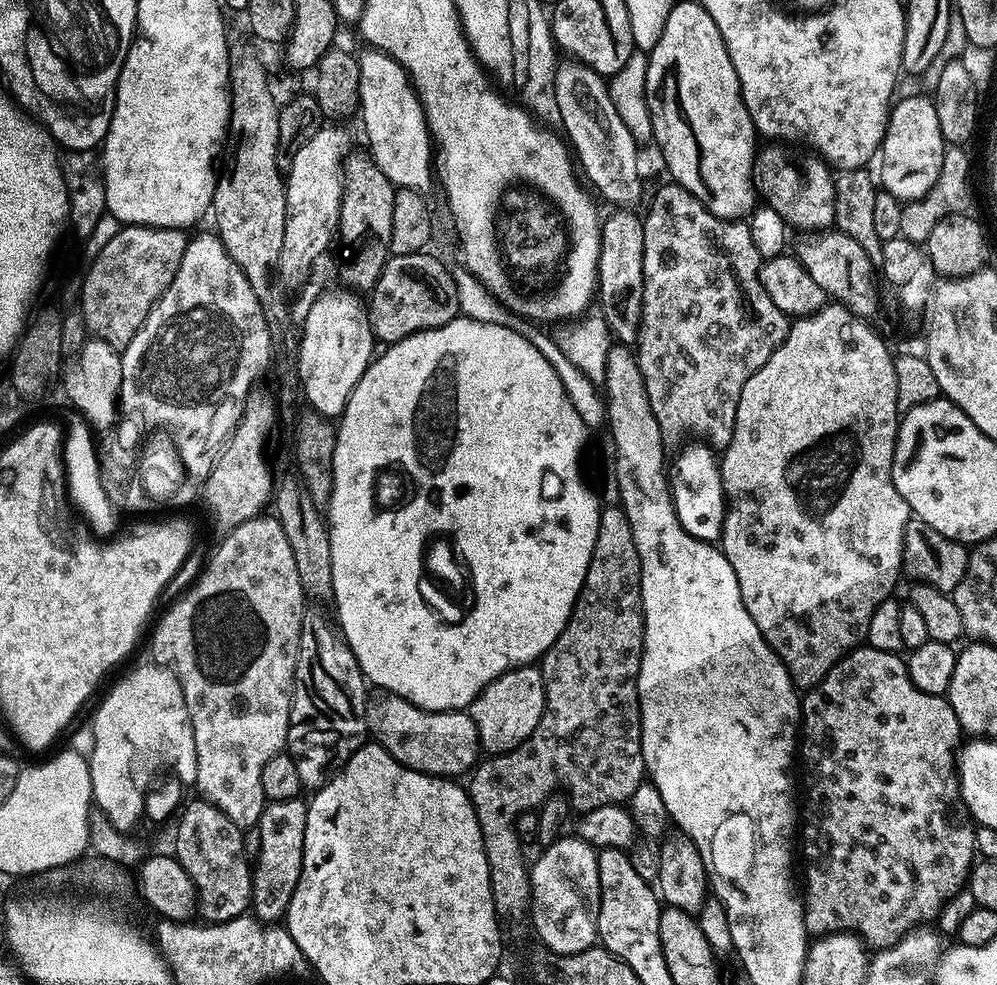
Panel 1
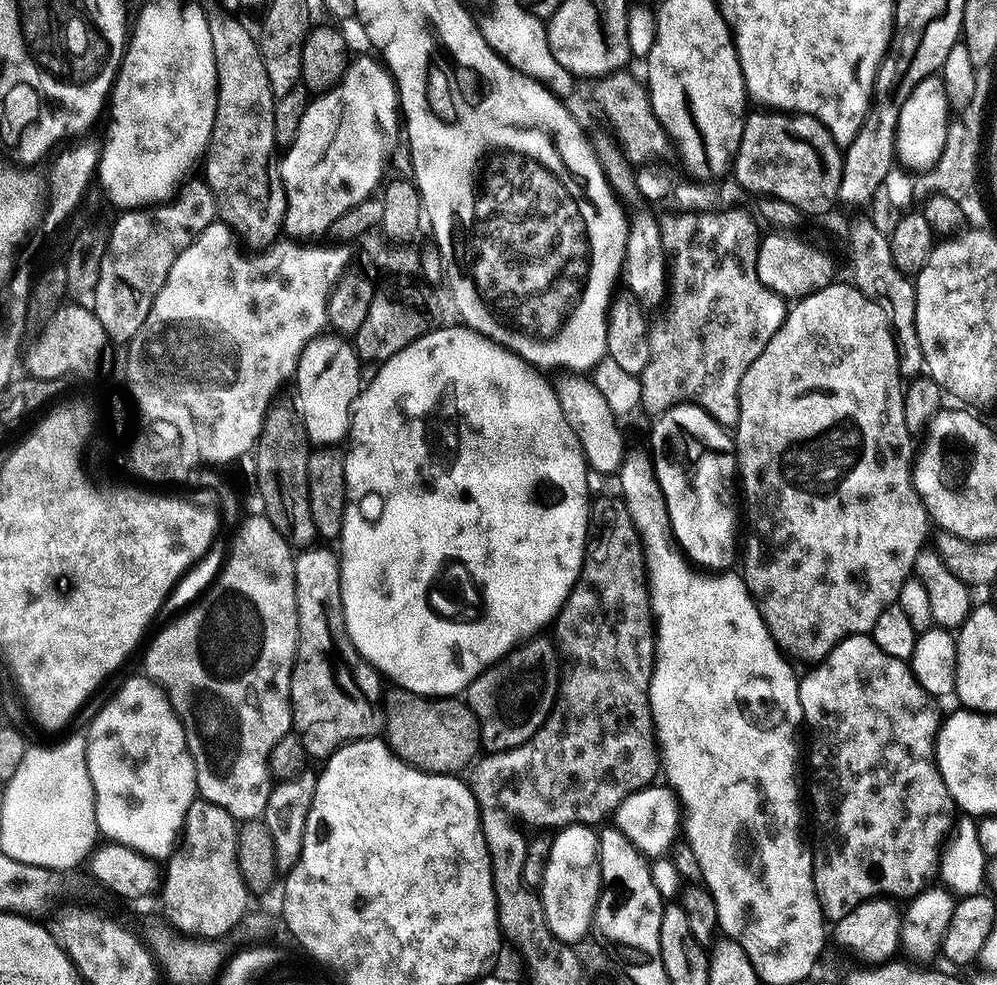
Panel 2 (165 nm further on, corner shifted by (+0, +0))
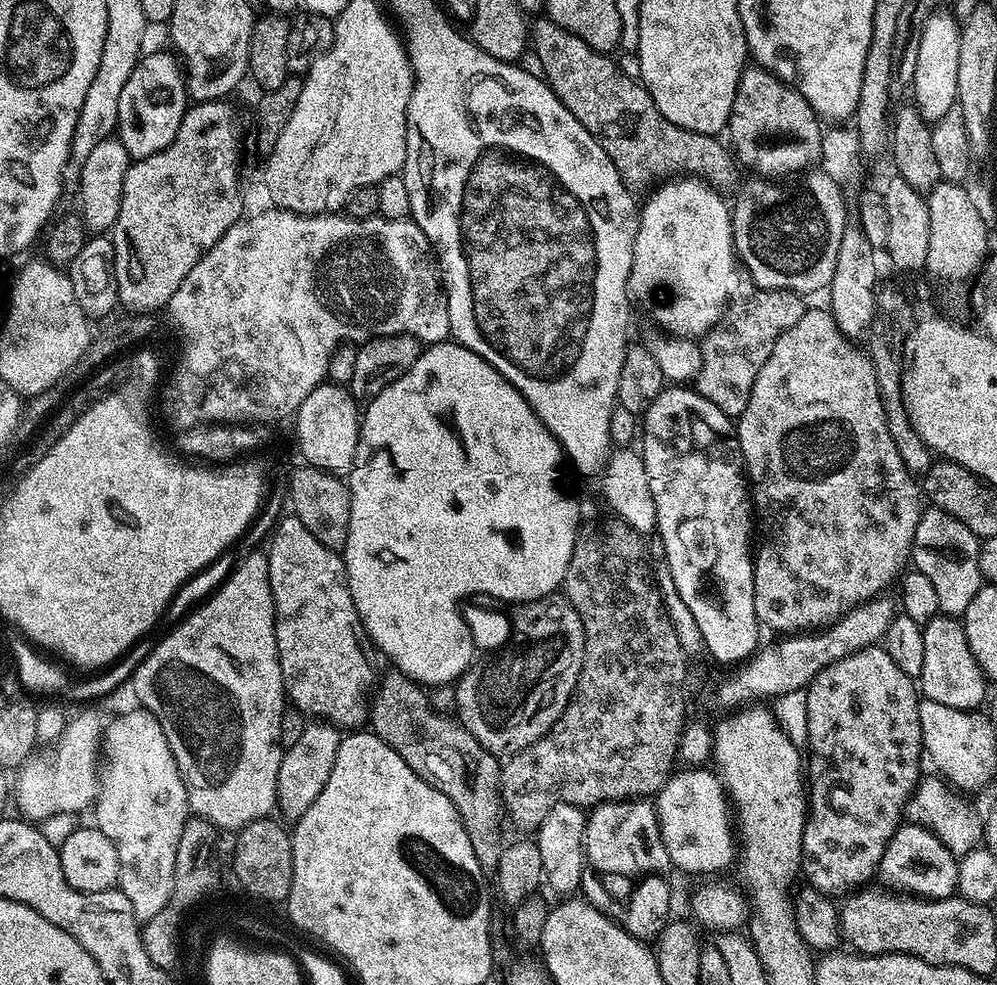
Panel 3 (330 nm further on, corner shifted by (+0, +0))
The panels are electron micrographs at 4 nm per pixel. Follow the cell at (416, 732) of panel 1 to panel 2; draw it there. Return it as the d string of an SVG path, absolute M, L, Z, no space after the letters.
M396 690L385 703L386 743L404 763L424 772L451 775L467 769L481 749L480 727L467 703L457 697L424 697Z

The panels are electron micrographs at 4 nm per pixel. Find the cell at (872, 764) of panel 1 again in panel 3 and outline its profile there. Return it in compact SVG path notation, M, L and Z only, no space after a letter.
M869 646L851 652L850 655L826 666L812 679L812 683L806 689L806 714L808 715L808 736L806 744L812 747L812 752L816 755L816 761L812 764L812 769L807 769L806 776L810 781L810 807L806 812L804 821L804 837L802 838L802 858L800 867L802 876L808 879L807 883L815 888L817 892L823 892L829 898L847 897L855 893L857 889L868 879L877 875L880 860L884 857L884 851L888 849L888 844L892 841L892 835L902 826L902 817L905 815L905 805L911 799L916 786L922 779L921 744L923 736L920 733L919 724L919 704L918 688L913 677L909 673L898 670L894 666L894 658L890 658L888 651L882 646Z

